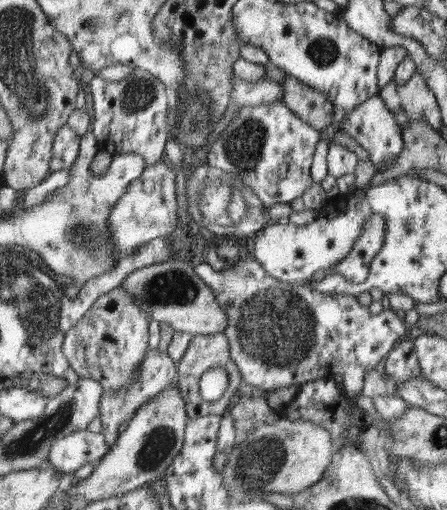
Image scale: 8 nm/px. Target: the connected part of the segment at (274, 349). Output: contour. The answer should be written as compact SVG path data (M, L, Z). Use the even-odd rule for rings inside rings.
M241 249L236 252L234 258L235 264L232 268L226 268L226 270L214 270L213 266L208 263L200 263L196 265L195 272L204 282L207 282L211 287L212 292L216 295L216 299L223 306L224 311L228 314L228 326L223 332L228 337L228 346L231 349L231 356L235 359L236 365L239 366L240 374L242 374L244 382L251 384L255 387L258 393L269 393L275 391L278 388L289 387L293 385L303 385L304 383L315 381L322 378L329 378L340 372L340 374L346 376L346 389L348 393L360 395L364 388L364 373L366 369L376 369L376 364L382 360L382 356L386 358L388 352L394 349L394 346L406 338L406 326L404 322L400 320L398 313L394 314L392 309L383 309L380 313L371 313L369 308L364 304L362 305L358 296L352 296L352 294L316 294L316 290L312 288L312 282L308 284L290 284L290 282L280 282L276 278L272 278L264 268L262 264L256 260L254 252Z

